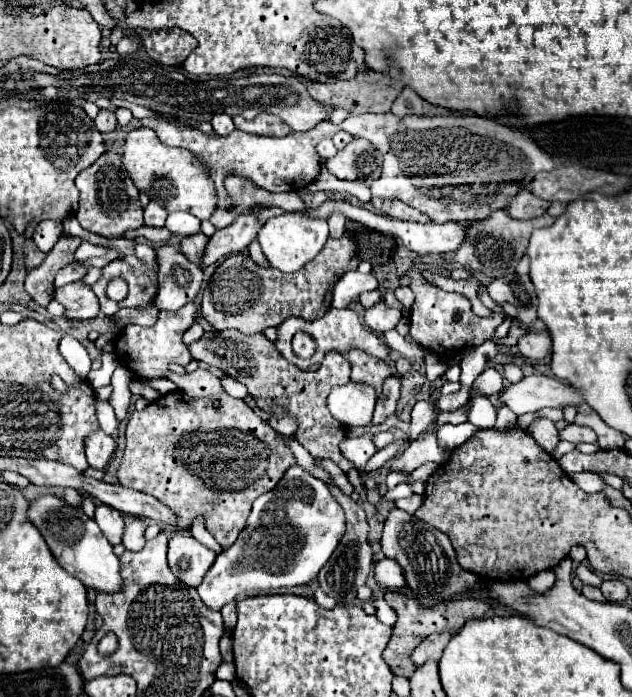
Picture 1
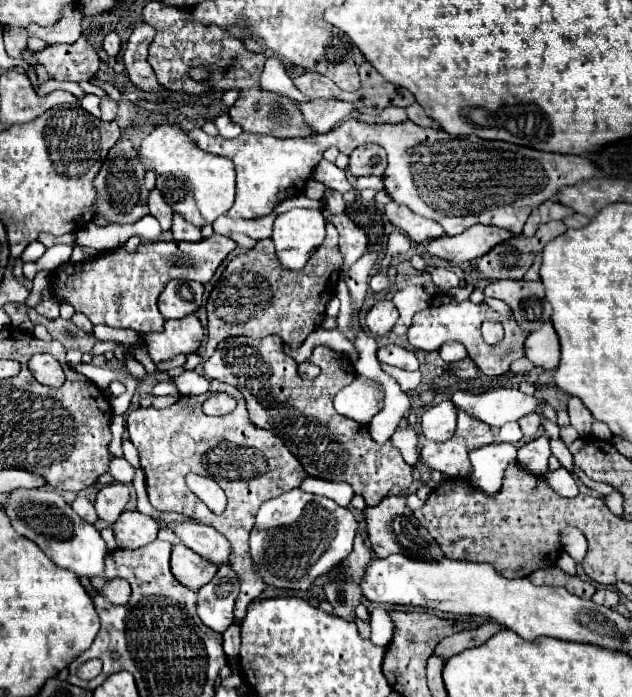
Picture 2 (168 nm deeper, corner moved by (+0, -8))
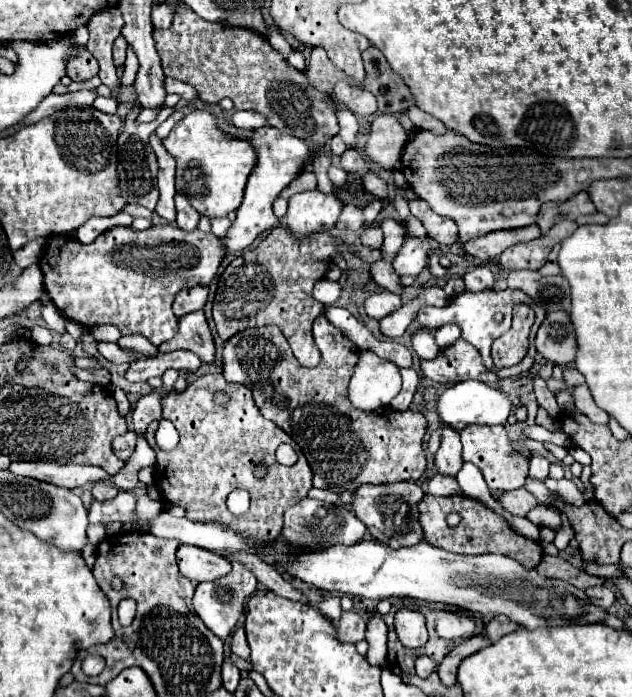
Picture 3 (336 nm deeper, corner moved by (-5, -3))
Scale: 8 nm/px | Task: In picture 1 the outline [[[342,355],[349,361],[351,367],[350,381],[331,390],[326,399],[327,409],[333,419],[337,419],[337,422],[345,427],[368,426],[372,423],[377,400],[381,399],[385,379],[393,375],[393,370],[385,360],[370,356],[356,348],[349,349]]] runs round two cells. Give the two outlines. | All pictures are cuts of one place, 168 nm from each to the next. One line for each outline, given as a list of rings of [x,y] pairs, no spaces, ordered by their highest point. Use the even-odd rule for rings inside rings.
[[[356,348],[349,349],[342,355],[351,367],[350,382],[373,387],[376,399],[381,399],[385,379],[393,375],[391,366],[385,360],[370,356]]]
[[[350,381],[333,388],[326,399],[327,409],[333,419],[337,419],[345,427],[371,424],[376,403],[373,387]]]

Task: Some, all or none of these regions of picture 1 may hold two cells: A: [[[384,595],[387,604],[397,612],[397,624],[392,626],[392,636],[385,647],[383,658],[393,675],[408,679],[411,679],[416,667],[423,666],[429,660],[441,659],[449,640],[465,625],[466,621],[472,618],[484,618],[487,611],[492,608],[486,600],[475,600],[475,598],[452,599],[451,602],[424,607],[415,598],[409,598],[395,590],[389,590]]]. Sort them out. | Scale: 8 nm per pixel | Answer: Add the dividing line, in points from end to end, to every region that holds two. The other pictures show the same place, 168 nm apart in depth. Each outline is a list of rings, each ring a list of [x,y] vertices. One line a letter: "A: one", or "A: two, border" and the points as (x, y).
A: two, border (453, 633), (446, 631), (433, 632), (425, 637), (409, 655), (410, 661), (415, 667)

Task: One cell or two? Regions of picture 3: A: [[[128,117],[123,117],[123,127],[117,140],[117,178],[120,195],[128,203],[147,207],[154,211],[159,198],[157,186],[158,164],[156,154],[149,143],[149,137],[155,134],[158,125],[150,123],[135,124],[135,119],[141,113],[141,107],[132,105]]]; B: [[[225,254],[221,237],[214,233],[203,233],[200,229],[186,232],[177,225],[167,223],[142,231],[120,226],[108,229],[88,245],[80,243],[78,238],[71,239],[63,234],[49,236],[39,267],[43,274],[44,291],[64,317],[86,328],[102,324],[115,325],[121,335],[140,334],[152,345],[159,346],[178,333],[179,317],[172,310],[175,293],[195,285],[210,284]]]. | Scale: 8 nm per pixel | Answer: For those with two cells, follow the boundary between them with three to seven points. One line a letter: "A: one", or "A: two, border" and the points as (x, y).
A: one
B: one

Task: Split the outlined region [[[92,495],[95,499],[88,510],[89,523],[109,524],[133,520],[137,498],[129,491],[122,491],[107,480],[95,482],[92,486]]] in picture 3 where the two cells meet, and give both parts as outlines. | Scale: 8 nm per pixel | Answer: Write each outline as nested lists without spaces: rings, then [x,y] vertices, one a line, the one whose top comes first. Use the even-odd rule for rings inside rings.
[[[107,480],[97,481],[95,485],[92,486],[92,495],[94,499],[98,501],[114,500],[118,492],[119,489]]]
[[[119,490],[114,500],[98,501],[91,503],[88,510],[89,523],[109,524],[133,520],[133,511],[135,509],[137,498],[129,491]]]

